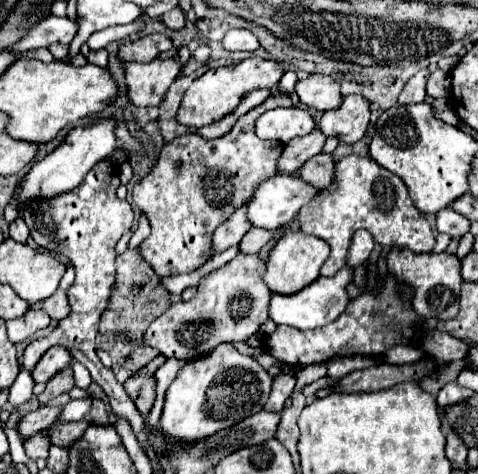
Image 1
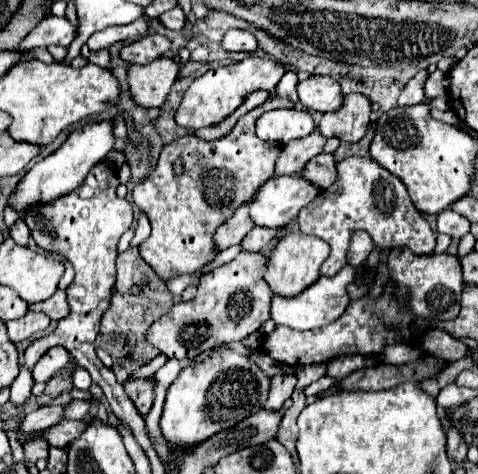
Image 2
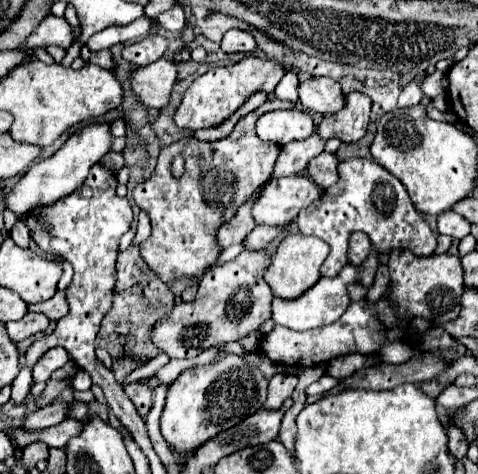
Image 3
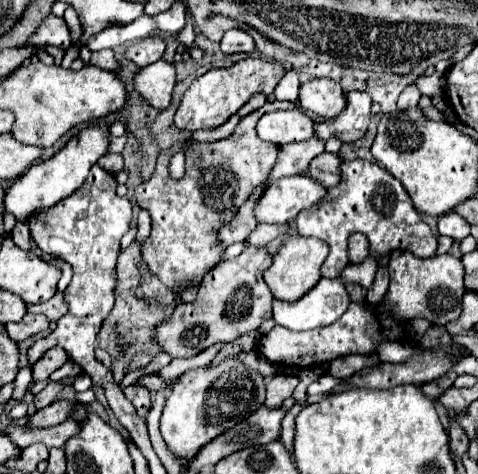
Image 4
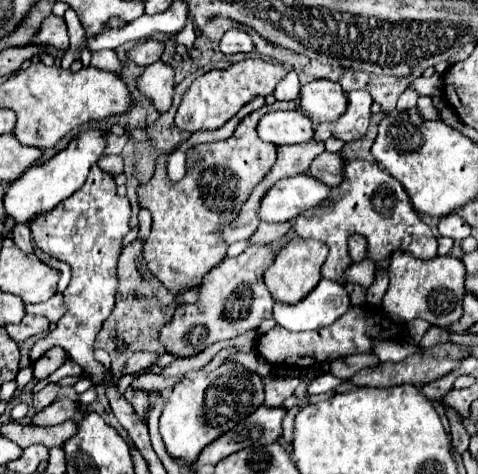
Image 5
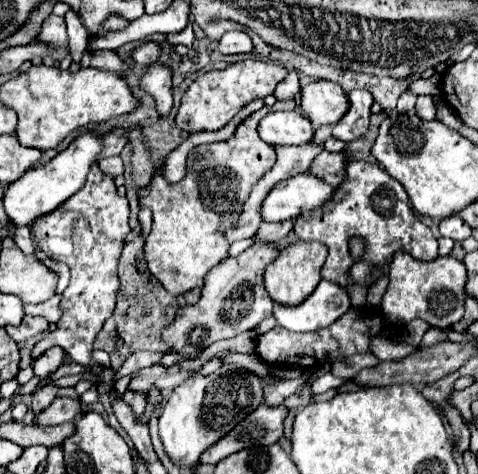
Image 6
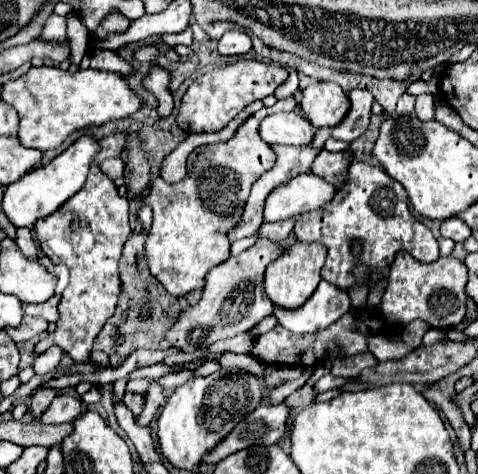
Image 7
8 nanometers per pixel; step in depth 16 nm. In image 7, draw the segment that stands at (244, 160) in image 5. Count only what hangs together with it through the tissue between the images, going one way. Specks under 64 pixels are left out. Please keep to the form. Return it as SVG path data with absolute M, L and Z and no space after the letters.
M294 98L278 100L272 108L264 106L252 114L228 142L194 148L188 156L188 172L180 182L168 184L162 180L162 176L156 176L150 184L150 190L142 198L142 204L150 206L154 212L152 230L146 238L146 260L152 276L172 296L202 290L204 276L210 272L210 268L230 256L230 244L224 232L234 228L236 220L240 220L240 212L248 200L252 184L276 162L272 146L260 140L260 120L272 112L288 112L294 108Z

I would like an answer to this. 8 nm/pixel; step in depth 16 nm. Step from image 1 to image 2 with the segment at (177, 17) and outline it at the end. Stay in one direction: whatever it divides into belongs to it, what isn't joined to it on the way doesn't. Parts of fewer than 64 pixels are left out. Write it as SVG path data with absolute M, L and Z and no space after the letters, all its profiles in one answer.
M180 6L164 12L158 20L160 20L168 30L182 30L184 24L186 24L186 16L184 16L184 12L182 12Z

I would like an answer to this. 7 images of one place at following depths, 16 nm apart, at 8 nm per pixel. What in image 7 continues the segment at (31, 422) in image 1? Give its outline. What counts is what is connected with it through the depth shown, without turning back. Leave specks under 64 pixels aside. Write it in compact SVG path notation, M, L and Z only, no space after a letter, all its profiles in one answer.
M56 396L46 412L40 414L40 424L62 424L72 422L80 414L80 400L72 396Z

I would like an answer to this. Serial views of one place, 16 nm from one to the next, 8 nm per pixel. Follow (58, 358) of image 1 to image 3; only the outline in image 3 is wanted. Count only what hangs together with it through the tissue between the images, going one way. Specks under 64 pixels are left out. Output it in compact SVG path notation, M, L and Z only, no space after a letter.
M60 346L50 348L50 350L36 362L36 366L32 368L34 382L46 382L46 380L50 380L50 376L52 376L58 368L62 368L68 360L70 360L70 354L68 354L64 348L60 348Z

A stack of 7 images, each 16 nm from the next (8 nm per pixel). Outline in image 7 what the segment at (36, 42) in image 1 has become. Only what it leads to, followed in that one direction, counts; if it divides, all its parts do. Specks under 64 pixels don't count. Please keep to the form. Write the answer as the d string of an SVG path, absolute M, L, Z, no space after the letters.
M52 14L52 16L46 20L44 28L42 28L40 40L52 42L52 44L60 44L60 42L64 44L64 42L68 40L68 36L66 36L66 18Z

